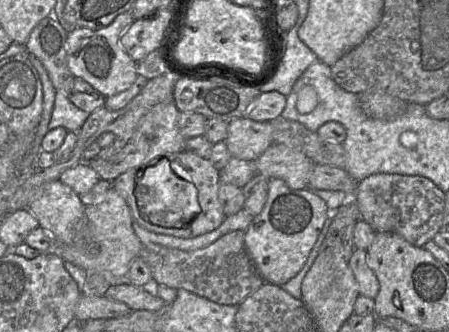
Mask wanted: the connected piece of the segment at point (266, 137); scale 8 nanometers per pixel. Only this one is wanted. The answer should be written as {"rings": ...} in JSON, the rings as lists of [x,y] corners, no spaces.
{"rings":[[[248,117],[233,119],[229,121],[228,133],[225,142],[233,158],[255,161],[274,143],[271,122],[257,122],[249,119]]]}

